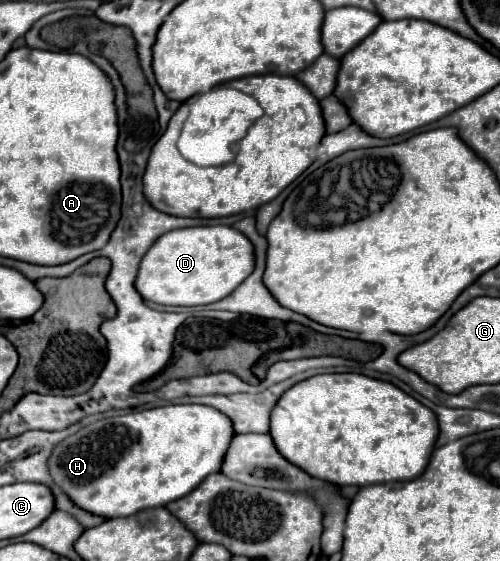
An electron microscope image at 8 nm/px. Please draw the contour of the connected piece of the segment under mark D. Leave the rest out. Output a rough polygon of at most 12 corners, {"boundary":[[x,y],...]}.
{"boundary":[[231,226],[171,230],[139,262],[147,302],[201,306],[253,268]]}

